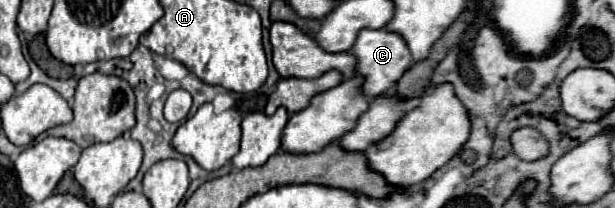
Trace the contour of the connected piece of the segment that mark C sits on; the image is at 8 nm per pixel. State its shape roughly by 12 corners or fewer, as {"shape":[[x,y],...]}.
{"shape":[[362,29],[350,51],[362,91],[390,91],[412,65],[398,33]]}

